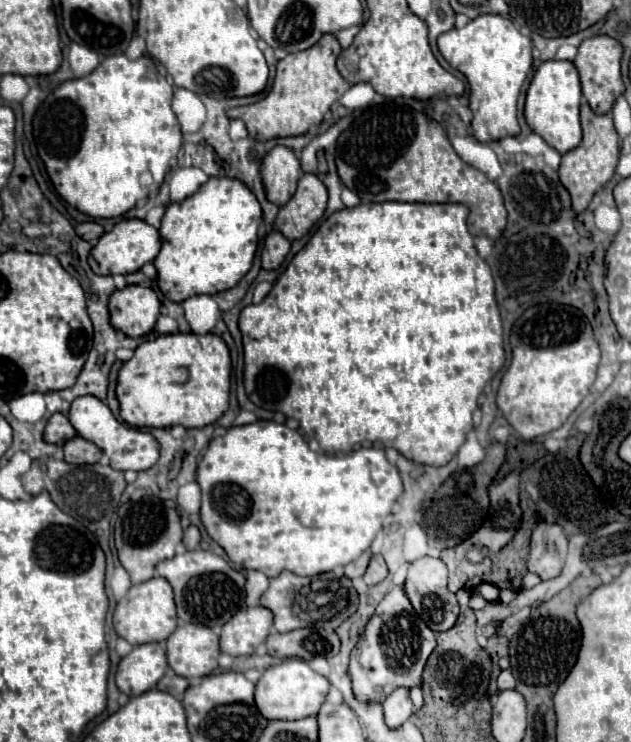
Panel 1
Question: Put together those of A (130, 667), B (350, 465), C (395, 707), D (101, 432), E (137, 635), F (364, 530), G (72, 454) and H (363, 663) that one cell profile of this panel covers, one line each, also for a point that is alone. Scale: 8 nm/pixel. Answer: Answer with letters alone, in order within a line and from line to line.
A
B F
C
D
E
G
H

